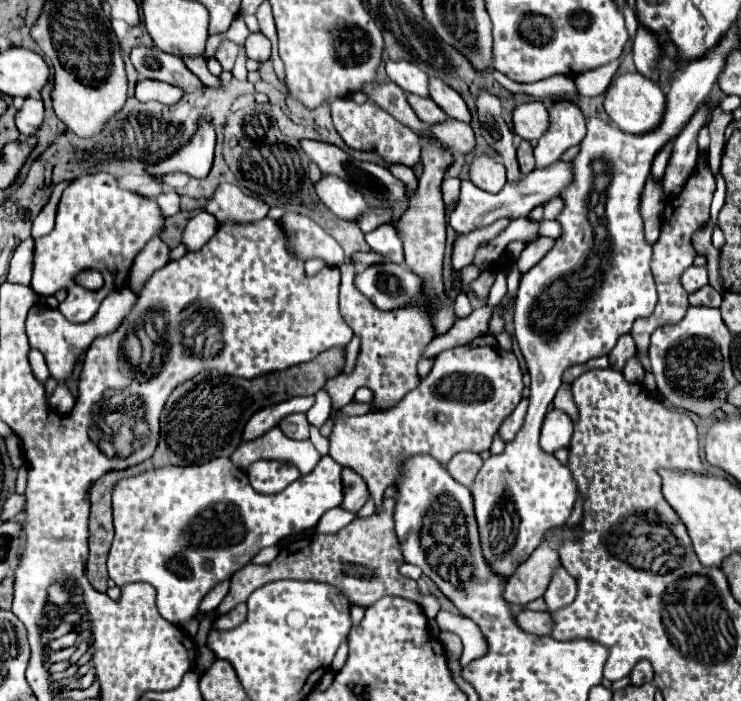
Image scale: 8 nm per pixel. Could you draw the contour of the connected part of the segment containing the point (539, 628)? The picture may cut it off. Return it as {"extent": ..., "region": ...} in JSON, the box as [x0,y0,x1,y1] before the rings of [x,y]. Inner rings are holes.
{"extent":[516,609,552,635],"region":[[[524,609],[516,615],[516,623],[534,635],[550,635],[552,633],[552,615],[548,611],[528,611]]]}

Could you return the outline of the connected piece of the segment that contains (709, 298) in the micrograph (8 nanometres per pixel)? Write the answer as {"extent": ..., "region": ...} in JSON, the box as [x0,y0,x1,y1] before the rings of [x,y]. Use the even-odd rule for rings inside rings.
{"extent":[690,285,722,307],"region":[[[706,285],[700,291],[690,295],[690,305],[706,305],[706,307],[720,307],[722,293],[718,293],[714,287]]]}

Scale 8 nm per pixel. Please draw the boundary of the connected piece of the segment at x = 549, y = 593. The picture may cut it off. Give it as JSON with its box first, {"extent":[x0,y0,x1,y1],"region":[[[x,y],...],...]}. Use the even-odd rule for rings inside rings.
{"extent":[544,567,576,611],"region":[[[560,567],[554,573],[552,583],[548,585],[548,589],[544,593],[548,611],[558,611],[560,607],[570,605],[574,601],[574,597],[576,597],[576,581],[566,573],[564,567]]]}

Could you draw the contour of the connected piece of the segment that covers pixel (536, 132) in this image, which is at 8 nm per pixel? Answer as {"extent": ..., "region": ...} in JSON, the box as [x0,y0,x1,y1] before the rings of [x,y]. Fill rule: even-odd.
{"extent":[514,101,548,141],"region":[[[540,101],[524,103],[514,109],[514,131],[522,139],[536,141],[548,129],[548,111]]]}

